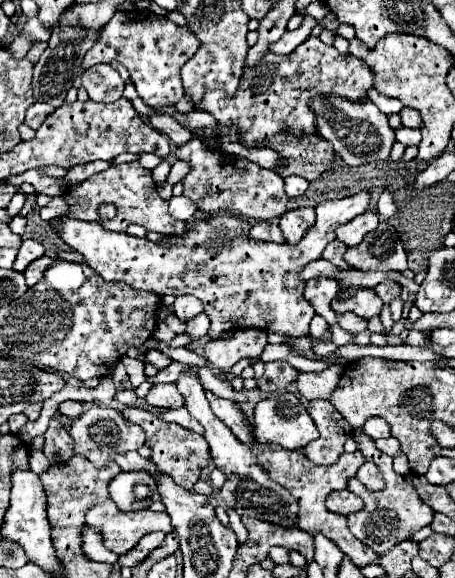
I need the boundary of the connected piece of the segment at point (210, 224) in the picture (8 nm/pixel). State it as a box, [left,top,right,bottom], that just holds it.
[54,192,370,338]

